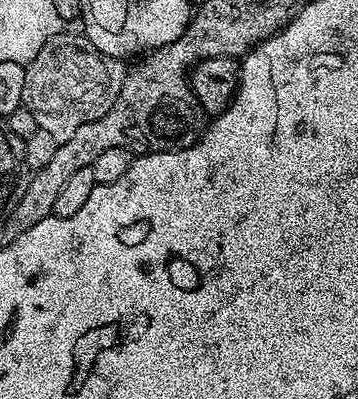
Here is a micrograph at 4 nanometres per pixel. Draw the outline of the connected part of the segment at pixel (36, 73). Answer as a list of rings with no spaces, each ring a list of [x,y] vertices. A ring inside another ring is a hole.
[[[64,31],[48,39],[25,70],[23,103],[35,115],[37,128],[48,131],[58,143],[71,139],[83,123],[103,119],[111,111],[127,72],[118,58],[103,55],[88,37],[77,33]]]

